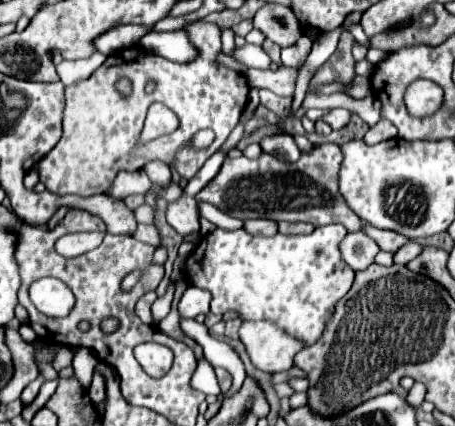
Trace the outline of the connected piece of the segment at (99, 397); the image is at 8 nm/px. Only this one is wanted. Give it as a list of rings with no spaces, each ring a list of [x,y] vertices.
[[[94,374],[88,395],[91,401],[96,405],[106,397],[105,380],[101,374]]]

